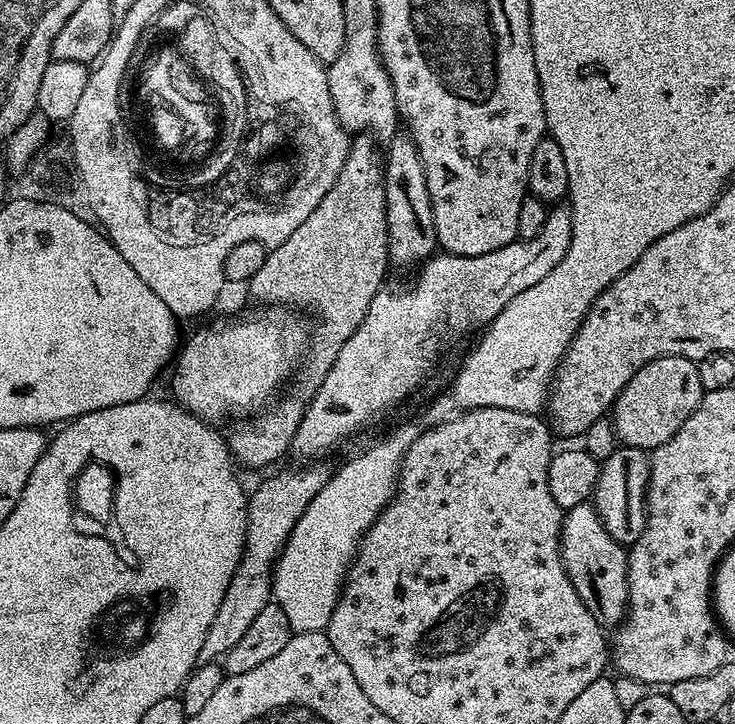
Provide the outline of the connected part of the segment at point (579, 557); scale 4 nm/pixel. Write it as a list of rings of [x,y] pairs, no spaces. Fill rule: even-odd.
[[[595,503],[579,504],[565,511],[560,531],[560,557],[564,569],[570,582],[574,582],[574,590],[578,590],[578,598],[582,598],[586,610],[594,614],[594,618],[605,630],[619,628],[628,614],[628,554],[625,545],[620,545],[616,538],[606,530],[604,519],[596,513]]]

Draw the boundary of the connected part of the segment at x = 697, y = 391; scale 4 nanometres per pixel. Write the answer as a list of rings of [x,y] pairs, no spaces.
[[[666,355],[652,359],[635,372],[613,404],[610,418],[615,426],[617,439],[625,447],[631,447],[640,452],[652,451],[653,448],[665,444],[678,431],[699,404],[703,393],[699,365],[695,361],[678,355]]]

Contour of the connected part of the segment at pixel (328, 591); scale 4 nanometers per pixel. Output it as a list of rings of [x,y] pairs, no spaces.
[[[408,424],[393,436],[378,441],[373,448],[358,453],[353,460],[346,461],[331,473],[322,490],[314,495],[305,513],[298,518],[275,563],[272,586],[275,603],[286,610],[293,633],[327,629],[360,540],[395,496],[400,464],[417,435],[418,428]]]

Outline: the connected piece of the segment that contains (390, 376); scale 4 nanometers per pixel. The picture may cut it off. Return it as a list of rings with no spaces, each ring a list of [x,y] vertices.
[[[560,202],[548,208],[546,222],[534,238],[517,238],[490,254],[436,254],[419,265],[417,272],[420,273],[412,285],[389,283],[380,288],[378,294],[374,294],[374,302],[370,302],[370,310],[366,310],[366,318],[362,318],[358,330],[346,338],[342,350],[338,350],[338,358],[334,358],[334,366],[330,366],[330,374],[326,374],[322,386],[304,409],[304,417],[292,440],[291,455],[296,455],[302,460],[300,462],[315,461],[315,456],[326,455],[347,436],[362,431],[367,424],[386,415],[395,404],[402,403],[431,374],[432,363],[439,358],[447,340],[472,332],[475,328],[483,329],[510,301],[518,298],[522,290],[530,290],[530,286],[542,282],[542,278],[546,278],[546,274],[562,262],[571,237],[572,209],[567,203]]]

